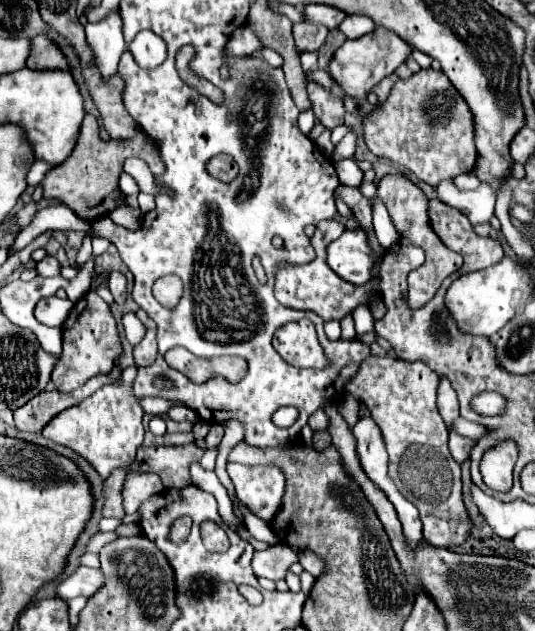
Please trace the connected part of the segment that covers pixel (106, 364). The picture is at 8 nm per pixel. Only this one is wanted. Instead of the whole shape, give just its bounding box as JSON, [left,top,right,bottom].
[52,273,122,393]

